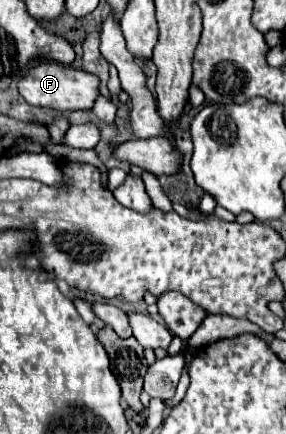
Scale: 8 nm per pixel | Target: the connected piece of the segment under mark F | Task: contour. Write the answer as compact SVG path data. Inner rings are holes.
M39 63L35 67L31 67L25 77L19 79L17 83L19 87L19 93L21 97L29 103L29 105L39 105L39 107L53 107L57 111L75 111L75 109L81 109L81 111L87 111L93 107L99 91L99 79L87 71L79 71L79 69L73 69L73 67L67 67L67 65L61 65L61 63Z

